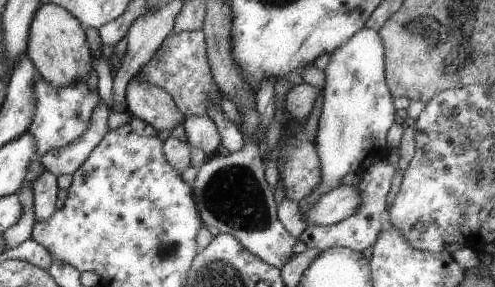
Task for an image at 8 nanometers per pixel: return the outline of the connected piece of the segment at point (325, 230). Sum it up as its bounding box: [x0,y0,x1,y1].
[297,160,397,252]

